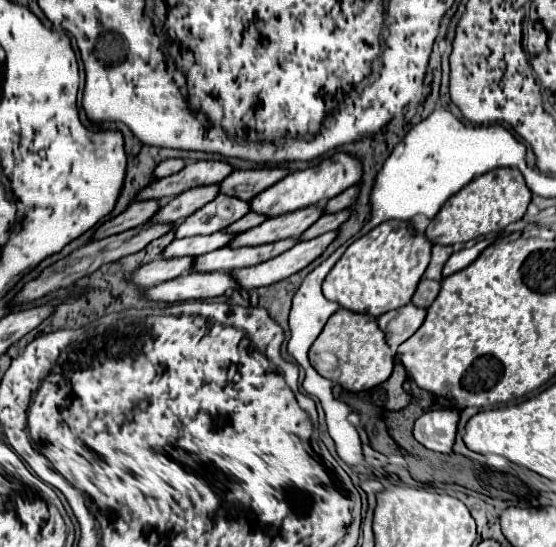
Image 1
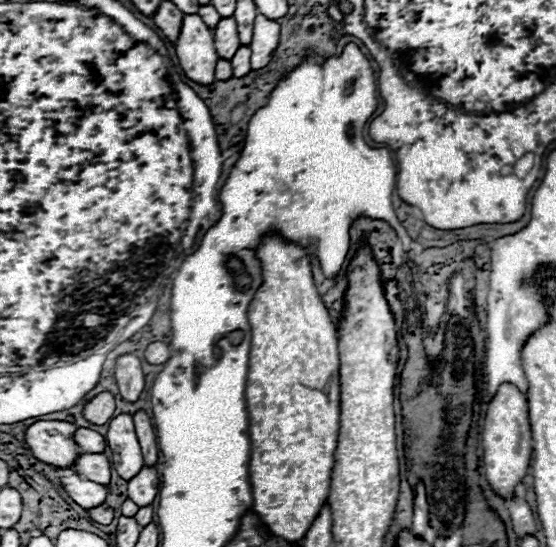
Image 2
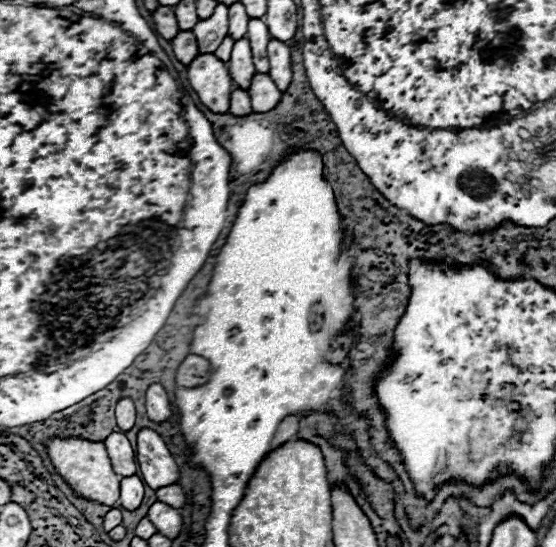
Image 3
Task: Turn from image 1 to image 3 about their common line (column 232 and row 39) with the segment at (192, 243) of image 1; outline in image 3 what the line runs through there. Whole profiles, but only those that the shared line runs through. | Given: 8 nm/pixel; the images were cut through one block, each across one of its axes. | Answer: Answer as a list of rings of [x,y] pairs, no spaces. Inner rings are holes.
[[[234,2],[228,8],[228,18],[230,18],[230,36],[234,40],[244,38],[246,28],[248,28],[248,20],[250,20],[250,16],[244,10],[244,4],[242,2]]]

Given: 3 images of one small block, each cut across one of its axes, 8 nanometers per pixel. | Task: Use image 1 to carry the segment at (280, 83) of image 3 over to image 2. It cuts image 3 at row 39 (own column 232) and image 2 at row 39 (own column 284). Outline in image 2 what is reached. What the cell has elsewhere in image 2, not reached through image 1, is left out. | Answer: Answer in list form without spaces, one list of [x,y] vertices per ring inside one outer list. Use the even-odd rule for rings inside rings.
[[[258,14],[256,22],[254,22],[254,34],[252,34],[252,68],[258,70],[262,66],[266,66],[272,56],[274,50],[278,48],[280,42],[280,24],[276,20],[268,20],[266,16]]]

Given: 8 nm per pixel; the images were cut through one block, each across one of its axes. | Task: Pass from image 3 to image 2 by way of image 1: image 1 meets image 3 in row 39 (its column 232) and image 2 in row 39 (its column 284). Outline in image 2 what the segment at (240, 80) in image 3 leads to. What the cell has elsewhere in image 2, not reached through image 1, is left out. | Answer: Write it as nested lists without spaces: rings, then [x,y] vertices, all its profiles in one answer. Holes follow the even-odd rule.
[[[220,18],[220,22],[214,28],[214,42],[220,58],[230,60],[236,54],[240,40],[238,40],[238,28],[234,18]]]

